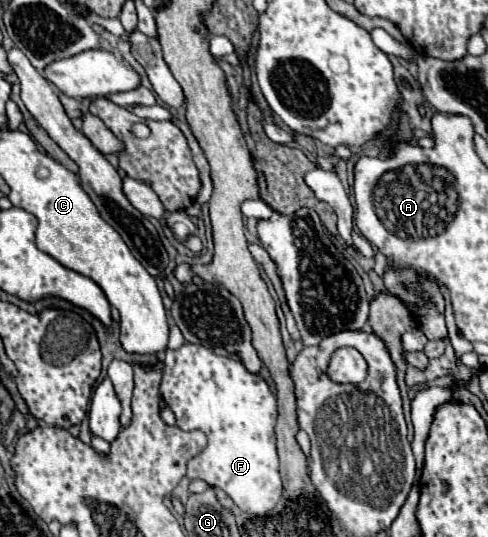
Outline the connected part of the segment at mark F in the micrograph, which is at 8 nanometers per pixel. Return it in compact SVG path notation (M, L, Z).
M184 343L176 351L166 351L164 359L164 375L160 393L164 401L176 415L176 425L182 431L200 429L208 437L208 445L202 453L188 461L188 479L202 479L212 487L224 489L232 501L250 515L262 517L276 507L282 497L282 481L278 473L278 455L276 455L276 437L274 437L274 423L276 423L276 395L270 391L268 383L256 375L246 371L240 361L234 361L224 355L210 353L202 345Z

